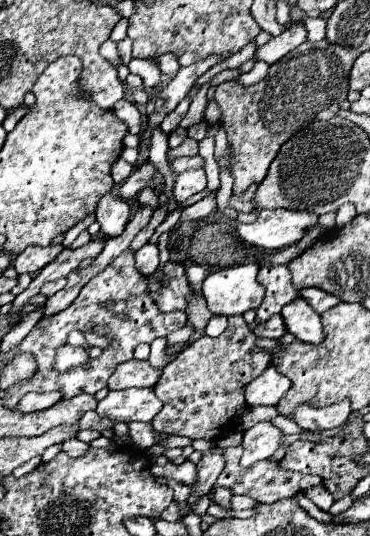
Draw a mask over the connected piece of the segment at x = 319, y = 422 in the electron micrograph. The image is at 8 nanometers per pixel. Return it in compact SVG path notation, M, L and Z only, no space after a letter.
M348 398L326 408L312 408L308 404L302 404L294 412L294 420L306 430L330 430L342 426L348 420L350 412L352 410Z

